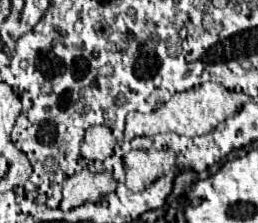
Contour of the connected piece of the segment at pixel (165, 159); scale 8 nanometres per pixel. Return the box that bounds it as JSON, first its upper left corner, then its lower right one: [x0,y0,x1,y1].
[122,150,176,192]

